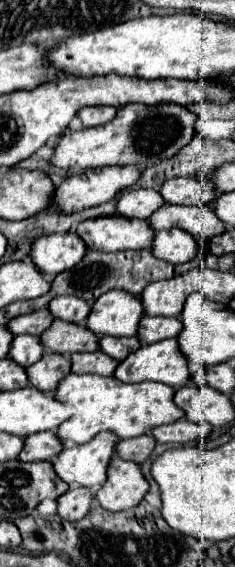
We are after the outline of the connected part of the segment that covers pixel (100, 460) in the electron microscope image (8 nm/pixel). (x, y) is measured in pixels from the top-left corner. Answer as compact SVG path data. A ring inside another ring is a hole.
M100 432L100 436L94 436L88 444L64 448L52 462L54 472L68 486L100 486L104 484L104 472L108 460L114 456L116 442L116 436L110 432Z

